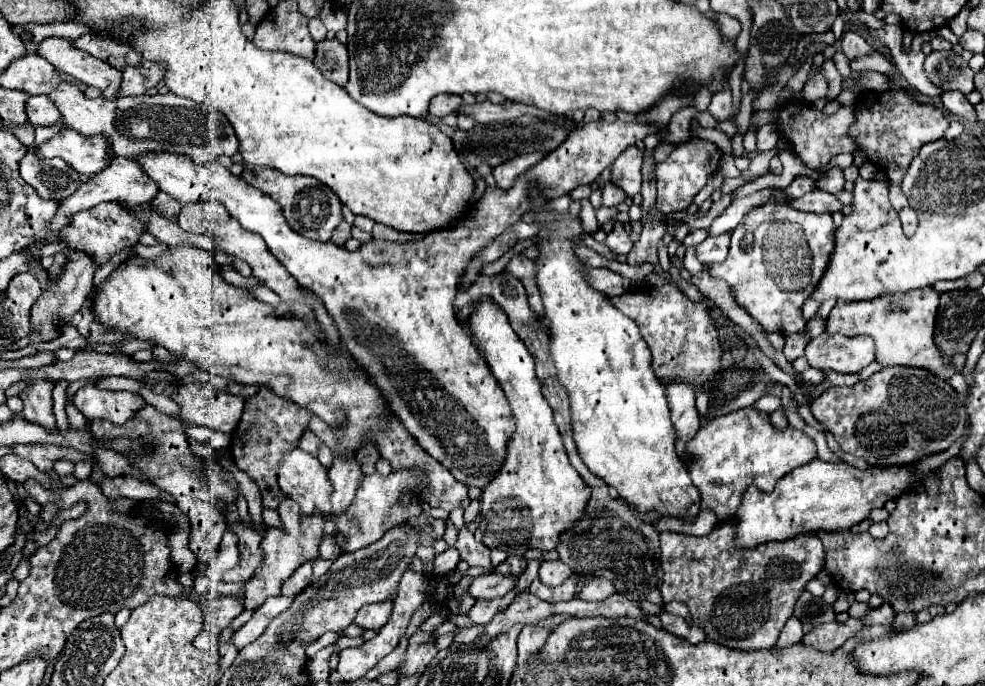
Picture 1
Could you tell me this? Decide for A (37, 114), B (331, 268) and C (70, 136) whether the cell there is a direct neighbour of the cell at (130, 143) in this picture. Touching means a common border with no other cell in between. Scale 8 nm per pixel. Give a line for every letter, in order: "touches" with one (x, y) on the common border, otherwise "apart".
A: touches (54, 105)
B: touches (177, 153)
C: touches (85, 135)

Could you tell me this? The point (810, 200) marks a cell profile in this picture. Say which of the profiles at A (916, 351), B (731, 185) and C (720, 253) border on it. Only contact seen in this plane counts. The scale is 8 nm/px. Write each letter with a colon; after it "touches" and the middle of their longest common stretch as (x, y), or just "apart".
A: apart
B: apart
C: apart

